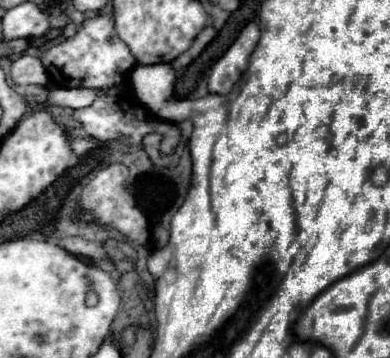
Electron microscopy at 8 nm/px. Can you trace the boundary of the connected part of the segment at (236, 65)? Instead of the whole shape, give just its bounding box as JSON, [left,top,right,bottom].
[209,22,259,94]

